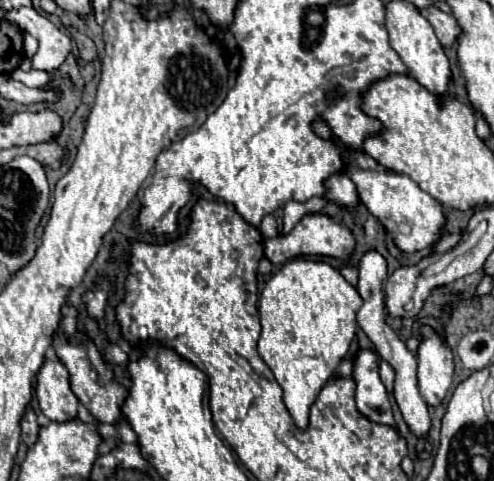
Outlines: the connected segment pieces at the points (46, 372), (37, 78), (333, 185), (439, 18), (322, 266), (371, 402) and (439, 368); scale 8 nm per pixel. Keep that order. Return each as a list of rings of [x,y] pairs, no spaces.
[[[46,360],[36,376],[36,396],[42,414],[52,422],[78,418],[78,398],[70,388],[70,374],[58,360]]]
[[[45,71],[38,72],[27,72],[27,73],[16,73],[12,72],[12,78],[22,82],[29,88],[38,88],[47,84],[51,79],[52,75]]]
[[[334,174],[326,180],[326,198],[346,208],[354,208],[358,204],[356,186],[346,174]]]
[[[436,6],[422,8],[422,14],[432,24],[434,32],[436,32],[436,36],[444,48],[452,48],[458,42],[458,34],[462,34],[462,28],[452,14],[444,14]]]
[[[290,260],[264,286],[258,302],[262,324],[258,354],[284,390],[284,404],[298,430],[308,428],[310,406],[338,364],[348,356],[350,342],[358,330],[356,314],[360,306],[362,298],[356,288],[326,262]]]
[[[360,348],[352,354],[354,372],[352,378],[356,382],[356,408],[358,412],[374,424],[384,424],[398,430],[398,424],[390,410],[390,400],[386,388],[378,374],[378,356],[374,350]]]
[[[424,326],[422,336],[424,336],[424,340],[420,342],[420,348],[418,348],[418,390],[420,390],[420,394],[428,406],[440,406],[440,402],[444,400],[446,392],[450,390],[450,386],[453,384],[454,362],[452,362],[452,352],[442,342],[442,338],[436,336],[436,332],[432,328]]]

